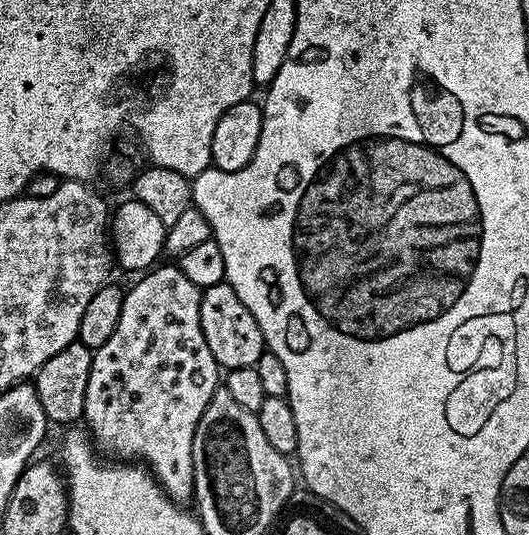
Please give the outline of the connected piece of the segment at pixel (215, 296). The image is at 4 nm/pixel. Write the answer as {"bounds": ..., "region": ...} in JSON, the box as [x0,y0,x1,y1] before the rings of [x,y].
{"bounds":[199,283,267,371],"region":[[[228,283],[212,285],[203,290],[199,307],[199,323],[203,327],[203,339],[207,339],[207,347],[211,347],[211,355],[215,355],[218,366],[228,371],[235,367],[254,367],[259,355],[267,351],[265,336],[255,323],[255,315],[243,307],[243,299],[235,295]]]}

